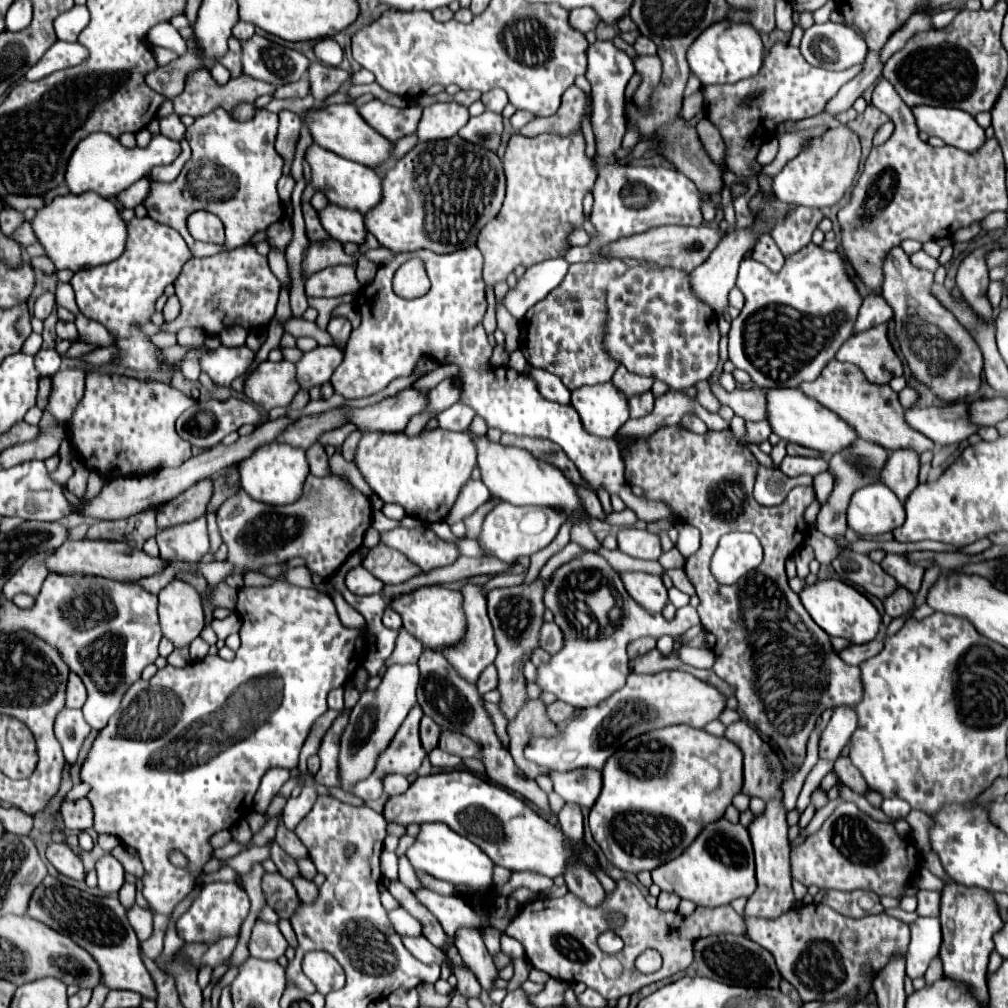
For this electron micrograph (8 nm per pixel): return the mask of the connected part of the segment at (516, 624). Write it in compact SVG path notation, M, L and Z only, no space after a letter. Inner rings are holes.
M536 577L532 583L528 583L528 587L516 585L516 587L498 587L488 591L488 615L494 627L494 639L498 645L498 655L496 655L496 669L498 669L498 691L502 693L502 703L500 709L504 711L504 715L508 719L516 717L516 713L520 711L520 705L524 705L524 701L528 699L526 693L526 677L522 673L524 663L532 657L534 649L540 647L540 625L544 623L544 589L548 587L548 579ZM524 617L528 617L528 625L524 625Z

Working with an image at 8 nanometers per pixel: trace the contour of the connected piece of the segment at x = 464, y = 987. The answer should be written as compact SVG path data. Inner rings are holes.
M456 965L456 973L454 973L456 977L458 977L458 991L460 991L460 995L464 997L464 999L470 999L470 997L480 997L480 991L482 991L482 987L480 987L480 983L476 981L476 977L462 965L462 967L458 967Z

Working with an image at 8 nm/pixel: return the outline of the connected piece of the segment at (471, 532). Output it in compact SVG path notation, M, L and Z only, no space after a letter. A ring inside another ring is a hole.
M490 497L484 505L480 505L472 515L468 515L468 517L464 519L464 525L466 525L466 537L468 537L468 539L476 539L476 537L480 535L482 521L484 521L484 517L488 515L488 511L496 507L496 503L498 503L498 497Z

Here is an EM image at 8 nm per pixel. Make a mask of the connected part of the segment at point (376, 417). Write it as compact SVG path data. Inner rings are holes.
M412 385L394 397L382 399L380 403L364 409L354 409L350 421L360 427L360 431L402 431L408 421L428 407L428 393L414 389Z

